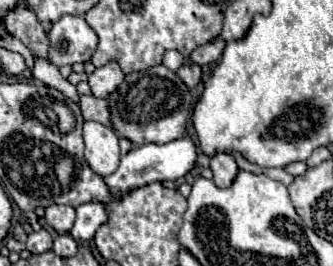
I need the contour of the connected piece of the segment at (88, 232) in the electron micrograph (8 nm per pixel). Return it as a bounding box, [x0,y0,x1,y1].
[70,203,106,243]

